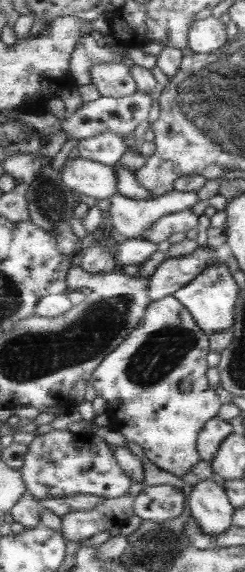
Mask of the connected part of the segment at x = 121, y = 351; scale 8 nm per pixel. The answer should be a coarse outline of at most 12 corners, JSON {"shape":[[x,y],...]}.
{"shape":[[175,295],[89,382],[110,427],[175,476],[223,406],[210,334]]}

